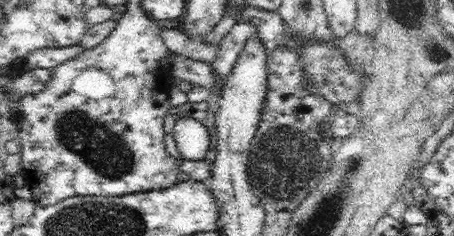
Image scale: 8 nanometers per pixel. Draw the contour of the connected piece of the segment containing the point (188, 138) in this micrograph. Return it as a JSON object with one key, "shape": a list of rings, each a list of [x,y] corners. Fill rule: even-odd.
{"shape":[[[181,116],[173,127],[176,147],[184,159],[204,159],[211,148],[209,130],[191,116]]]}

